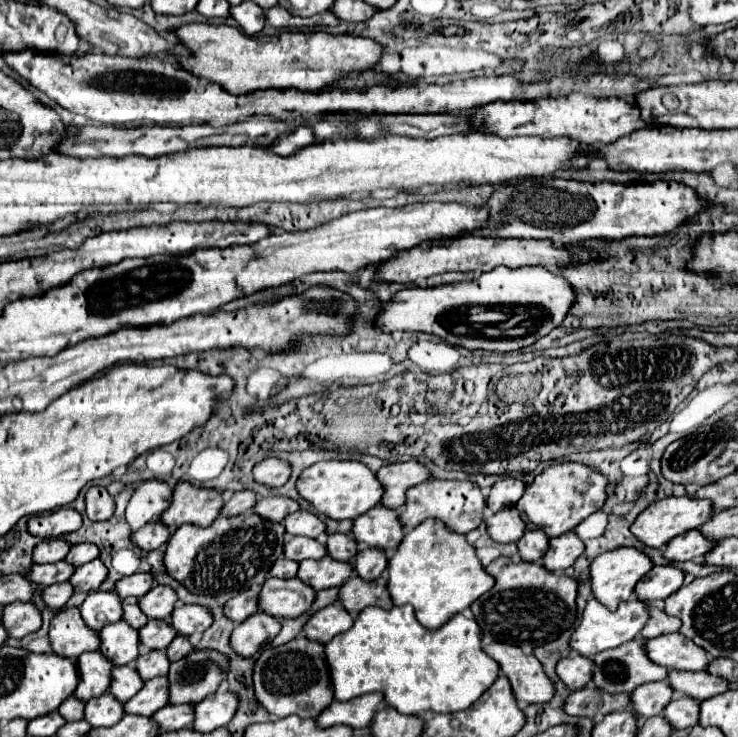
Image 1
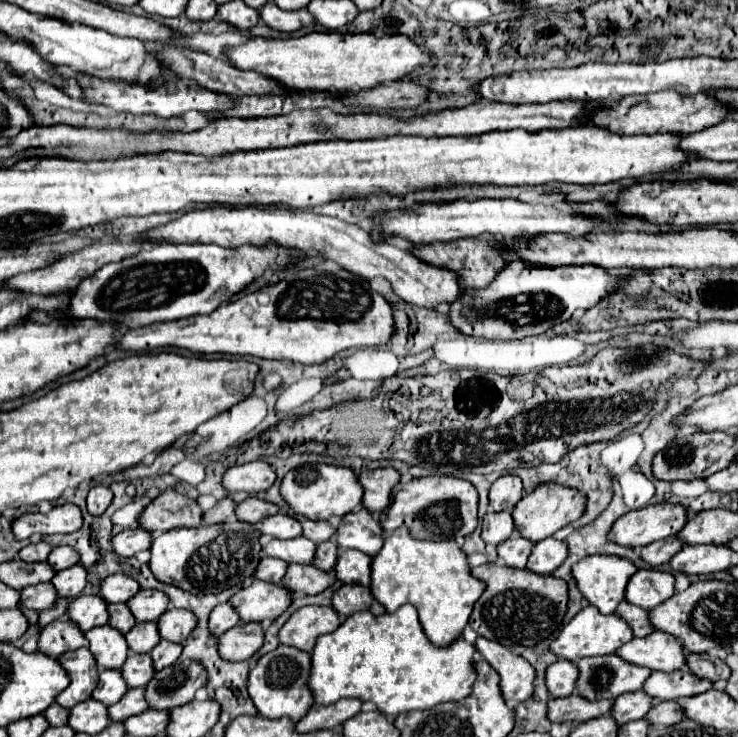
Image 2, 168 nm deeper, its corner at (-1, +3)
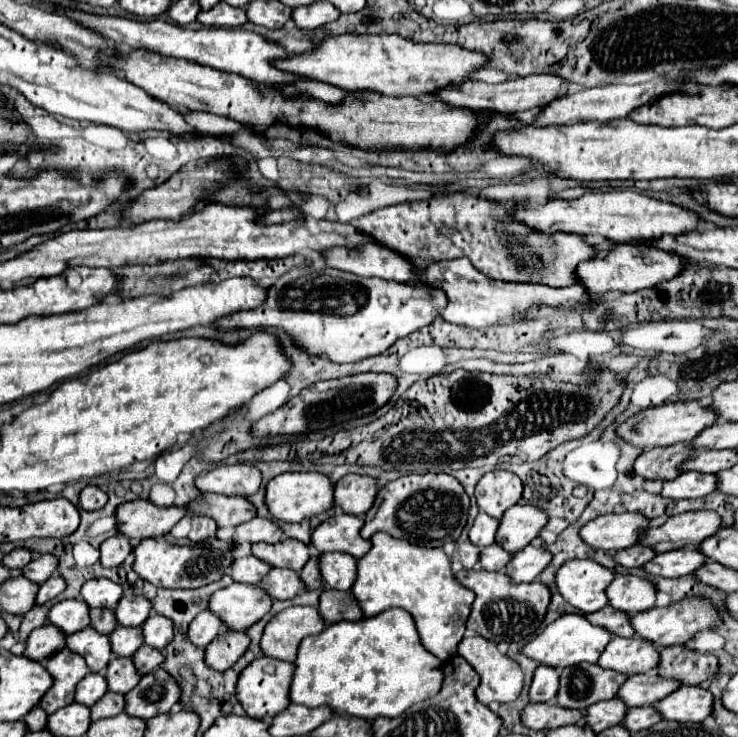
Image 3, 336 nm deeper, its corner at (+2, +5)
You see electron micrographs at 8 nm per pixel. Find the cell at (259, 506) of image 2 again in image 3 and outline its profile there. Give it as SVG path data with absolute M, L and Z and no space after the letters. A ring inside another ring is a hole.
M200 494L196 500L184 506L194 512L194 516L210 516L216 520L218 528L238 526L256 516L256 508L244 496L220 496L220 494Z

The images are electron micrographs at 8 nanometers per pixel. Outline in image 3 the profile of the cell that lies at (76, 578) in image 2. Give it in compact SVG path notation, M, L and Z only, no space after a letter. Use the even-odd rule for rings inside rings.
M54 574L50 580L46 580L46 582L40 586L40 590L38 590L38 594L36 594L36 604L44 604L44 602L48 602L48 600L54 600L64 588L66 588L66 582L62 580L62 576Z

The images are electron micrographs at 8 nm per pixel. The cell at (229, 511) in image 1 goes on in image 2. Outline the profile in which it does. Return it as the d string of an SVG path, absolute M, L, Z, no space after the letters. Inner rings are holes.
M227 496L227 498L219 500L211 510L207 510L207 512L203 514L203 520L205 520L207 524L221 524L221 522L227 522L227 518L229 518L231 514L235 514L235 502Z

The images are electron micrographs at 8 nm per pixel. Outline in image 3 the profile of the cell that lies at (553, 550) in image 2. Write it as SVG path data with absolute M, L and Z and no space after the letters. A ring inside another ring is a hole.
M526 546L526 548L518 550L518 554L512 556L512 560L506 564L504 572L514 582L534 582L540 576L540 572L548 566L548 562L550 562L548 550Z

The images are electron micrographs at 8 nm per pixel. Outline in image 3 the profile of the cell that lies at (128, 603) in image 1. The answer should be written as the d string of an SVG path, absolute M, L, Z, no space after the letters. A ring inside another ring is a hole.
M90 610L90 626L100 634L110 634L116 628L112 610Z

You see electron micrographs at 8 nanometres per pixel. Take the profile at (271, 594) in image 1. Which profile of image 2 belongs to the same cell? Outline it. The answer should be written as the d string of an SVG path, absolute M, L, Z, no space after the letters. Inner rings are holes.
M253 580L251 586L241 588L229 602L241 616L241 622L263 622L281 616L293 602L291 590L281 584Z

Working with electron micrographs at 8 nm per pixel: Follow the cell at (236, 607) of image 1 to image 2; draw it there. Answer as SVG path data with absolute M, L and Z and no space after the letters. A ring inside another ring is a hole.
M223 602L219 604L211 616L209 616L209 628L215 636L227 632L229 628L233 628L235 624L239 624L239 616L237 616L237 610L233 608L231 602Z

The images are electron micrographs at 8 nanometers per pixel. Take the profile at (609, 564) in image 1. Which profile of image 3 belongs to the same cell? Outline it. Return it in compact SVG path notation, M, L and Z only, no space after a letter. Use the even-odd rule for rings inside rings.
M570 560L556 572L556 586L562 598L580 610L592 614L606 606L606 588L614 574L592 560Z

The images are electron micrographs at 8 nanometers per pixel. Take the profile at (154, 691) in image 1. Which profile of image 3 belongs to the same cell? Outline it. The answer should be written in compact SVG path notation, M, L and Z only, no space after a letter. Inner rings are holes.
M106 692L94 706L90 706L90 718L92 720L100 720L100 718L118 716L122 712L122 704L126 704L122 694Z

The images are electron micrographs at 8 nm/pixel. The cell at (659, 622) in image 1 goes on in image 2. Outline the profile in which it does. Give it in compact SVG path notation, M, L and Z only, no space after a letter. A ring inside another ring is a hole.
M621 602L617 606L617 614L623 616L631 624L635 636L647 636L647 634L655 632L653 624L649 622L649 612L645 612L641 606L633 606L629 602Z

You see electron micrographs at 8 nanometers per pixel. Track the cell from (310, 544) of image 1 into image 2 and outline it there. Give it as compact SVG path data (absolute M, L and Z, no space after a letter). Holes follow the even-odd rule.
M297 536L297 538L289 538L289 540L271 540L267 542L267 546L263 548L267 556L275 556L285 560L287 564L311 564L315 560L315 544L305 538L305 536Z

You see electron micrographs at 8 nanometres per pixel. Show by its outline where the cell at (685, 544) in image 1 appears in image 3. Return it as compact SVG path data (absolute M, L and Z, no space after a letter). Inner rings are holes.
M634 544L630 548L614 552L614 562L620 566L626 566L626 568L640 568L644 562L652 560L654 556L656 556L654 550L640 546L640 544Z

